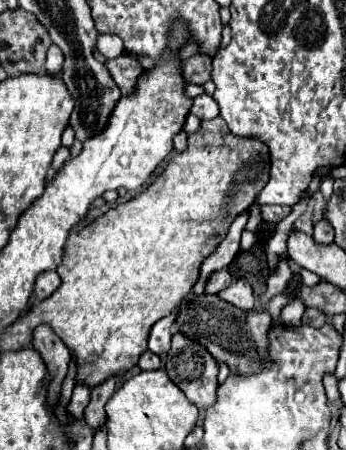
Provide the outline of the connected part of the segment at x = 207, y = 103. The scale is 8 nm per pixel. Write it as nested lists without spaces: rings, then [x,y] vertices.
[[[199,95],[193,99],[193,105],[191,105],[191,113],[199,119],[215,119],[219,115],[219,107],[215,105],[213,97],[211,95]]]

